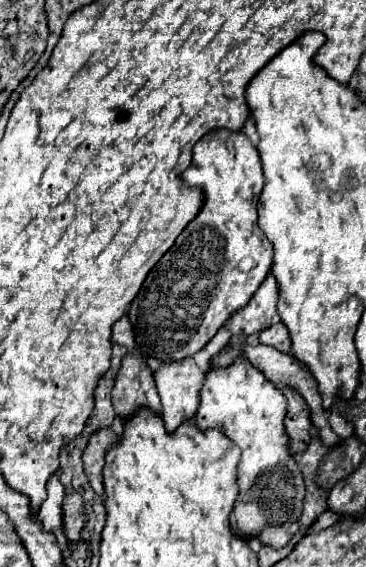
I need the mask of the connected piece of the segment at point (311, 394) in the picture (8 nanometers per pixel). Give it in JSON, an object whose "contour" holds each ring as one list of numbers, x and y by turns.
{"contour":[[231,344,229,348,225,348,225,350,221,350,221,352,217,352,215,356,213,356,213,360,211,360,211,368,227,368,227,364,233,364,235,362,235,358,239,358,239,356,245,356,259,372,263,372,273,384,277,384,277,386,291,386,291,388,295,388,305,400,307,400,307,404,311,406,311,422,319,428,319,438,327,444,327,446,335,446,337,442,339,442,339,436,331,430,331,426,329,426,329,412,325,412,323,410,323,406,321,406,321,396,319,396,319,392,317,392,317,382,311,378,311,374,307,372,307,370,303,370,301,368,301,364,291,356,291,354,283,354,283,352,277,352,275,348,271,348,271,346,265,346,265,344,257,344,257,346,251,346,251,344]]}

